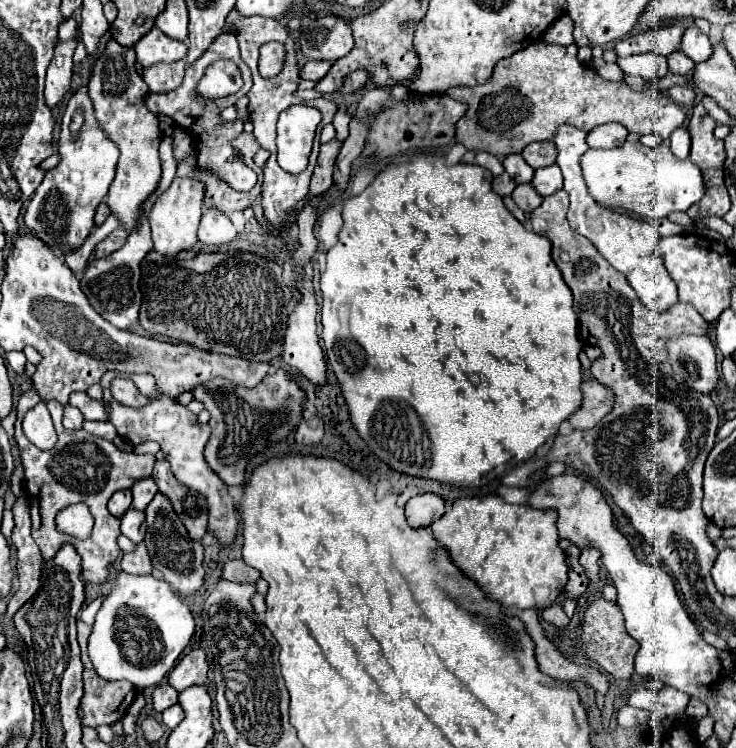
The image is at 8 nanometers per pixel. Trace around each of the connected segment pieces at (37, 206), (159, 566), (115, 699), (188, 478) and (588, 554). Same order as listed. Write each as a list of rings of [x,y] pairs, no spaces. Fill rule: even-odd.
[[[81,85],[67,103],[67,109],[61,117],[61,135],[57,141],[57,153],[59,153],[59,165],[47,171],[45,179],[37,187],[25,213],[25,225],[31,229],[35,237],[43,239],[45,243],[53,247],[63,247],[55,249],[57,255],[63,255],[65,251],[79,247],[91,233],[95,209],[109,191],[119,157],[117,145],[113,145],[113,141],[105,137],[105,131],[97,125],[97,117],[93,117],[93,103],[87,93],[87,85]],[[79,107],[85,113],[85,123],[79,131],[79,137],[75,139],[69,133],[69,121],[75,109]]]
[[[161,493],[153,497],[153,501],[145,509],[147,515],[147,535],[145,545],[153,559],[153,569],[163,575],[163,579],[179,593],[179,595],[193,595],[203,585],[203,547],[199,541],[191,541],[187,535],[185,525],[177,519],[169,499]]]
[[[77,621],[77,639],[79,639],[79,645],[81,645],[81,659],[83,659],[83,699],[81,699],[81,721],[83,725],[87,727],[93,727],[97,729],[99,725],[113,725],[117,721],[121,721],[127,713],[127,707],[131,705],[133,697],[137,695],[137,689],[133,685],[129,685],[127,681],[105,681],[103,677],[97,677],[97,671],[93,669],[91,661],[89,661],[89,655],[87,655],[87,639],[89,639],[89,633],[91,633],[91,625],[83,623],[83,621]]]
[[[115,373],[105,375],[101,379],[101,387],[103,387],[105,401],[111,403],[111,423],[115,425],[117,433],[121,437],[127,437],[133,445],[137,445],[141,441],[157,441],[165,453],[165,459],[171,463],[171,471],[177,477],[177,481],[181,481],[183,485],[189,485],[189,489],[197,489],[197,493],[201,493],[207,499],[207,505],[209,505],[207,533],[211,533],[221,547],[233,545],[237,539],[237,517],[235,517],[233,499],[229,497],[225,483],[209,469],[209,465],[203,459],[203,447],[211,435],[209,425],[199,425],[197,415],[187,411],[187,407],[175,405],[173,397],[167,397],[167,395],[155,397],[155,379],[147,373],[129,375],[129,379],[137,385],[139,393],[151,397],[153,401],[147,407],[139,407],[139,409],[121,405],[117,399],[113,399],[113,395],[109,391],[109,385],[115,377],[121,377],[121,375],[115,375]]]
[[[583,549],[581,551],[581,559],[579,559],[579,563],[585,567],[585,571],[587,571],[587,577],[591,579],[591,583],[597,583],[599,581],[599,577],[597,577],[597,571],[599,571],[599,565],[597,565],[597,561],[599,561],[599,557],[601,557],[601,551],[599,549]]]

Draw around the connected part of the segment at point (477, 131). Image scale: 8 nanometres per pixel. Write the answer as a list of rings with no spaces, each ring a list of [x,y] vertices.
[[[535,43],[527,49],[521,49],[513,53],[511,57],[497,63],[491,81],[477,85],[477,87],[453,87],[447,91],[449,97],[467,103],[465,115],[457,121],[455,139],[463,143],[467,149],[473,151],[489,151],[493,155],[505,157],[511,153],[521,153],[525,145],[533,141],[547,141],[553,139],[553,133],[557,133],[559,125],[573,125],[581,131],[591,131],[597,125],[603,123],[621,123],[629,133],[637,135],[659,135],[663,141],[671,137],[671,133],[685,123],[685,109],[671,101],[665,93],[657,89],[647,91],[635,91],[627,83],[615,83],[601,79],[589,65],[583,65],[577,59],[577,47],[561,47],[561,45],[545,45]]]

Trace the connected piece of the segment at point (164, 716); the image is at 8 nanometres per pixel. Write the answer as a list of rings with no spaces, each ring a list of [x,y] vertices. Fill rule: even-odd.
[[[173,705],[173,707],[169,707],[169,709],[165,709],[165,711],[161,713],[161,721],[163,721],[163,725],[165,725],[167,729],[175,729],[175,727],[181,723],[181,719],[183,719],[183,709],[181,709],[181,705]]]

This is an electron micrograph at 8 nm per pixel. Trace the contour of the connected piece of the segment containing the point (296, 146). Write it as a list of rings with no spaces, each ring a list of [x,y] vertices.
[[[291,105],[279,115],[277,123],[277,163],[287,173],[305,171],[321,113],[307,105]]]

